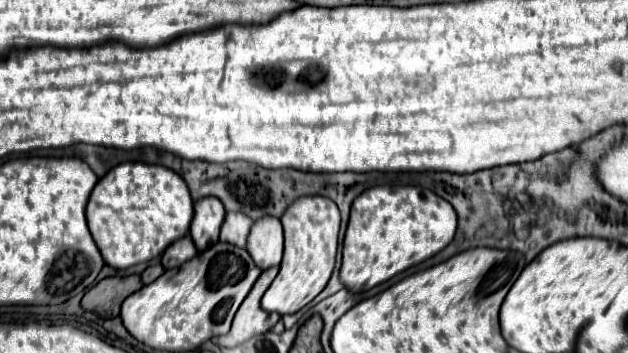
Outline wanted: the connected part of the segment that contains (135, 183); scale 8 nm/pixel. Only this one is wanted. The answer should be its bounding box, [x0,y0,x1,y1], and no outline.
[87,163,193,269]

